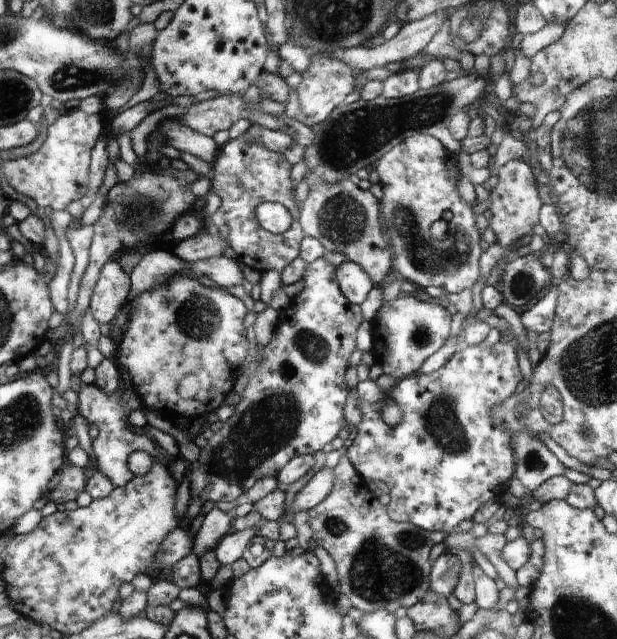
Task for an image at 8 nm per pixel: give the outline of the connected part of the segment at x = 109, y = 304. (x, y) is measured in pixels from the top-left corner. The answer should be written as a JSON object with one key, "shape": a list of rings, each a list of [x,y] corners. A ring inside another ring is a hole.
{"shape":[[[113,261],[101,270],[94,288],[89,309],[99,324],[111,323],[127,296],[130,296],[132,282],[129,282],[129,276],[121,270],[119,263]]]}

